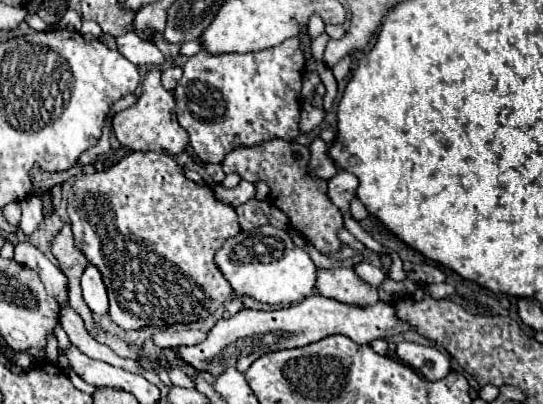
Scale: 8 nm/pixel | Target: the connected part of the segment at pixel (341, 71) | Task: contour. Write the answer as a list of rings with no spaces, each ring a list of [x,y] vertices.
[[[348,55],[332,68],[333,75],[337,82],[341,82],[348,76],[351,70],[351,64],[352,56]]]

